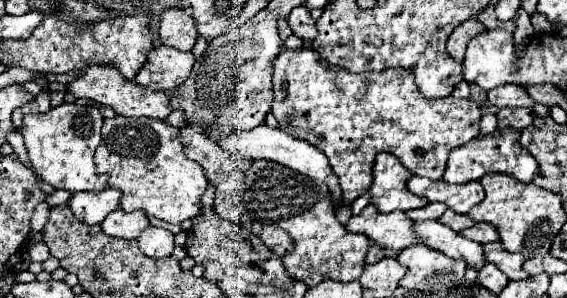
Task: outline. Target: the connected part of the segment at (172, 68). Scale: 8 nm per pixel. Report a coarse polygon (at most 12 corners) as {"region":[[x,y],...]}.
{"region":[[157,46],[133,80],[167,92],[189,78],[193,52]]}

